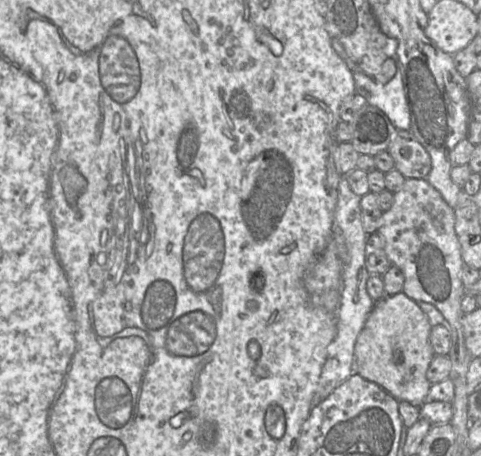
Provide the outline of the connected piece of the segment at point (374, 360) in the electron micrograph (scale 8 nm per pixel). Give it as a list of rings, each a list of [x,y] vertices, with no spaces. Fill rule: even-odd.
[[[402,291],[375,302],[356,340],[355,370],[398,401],[421,407],[429,399],[431,383],[426,373],[435,353],[430,344],[431,324],[417,302]]]

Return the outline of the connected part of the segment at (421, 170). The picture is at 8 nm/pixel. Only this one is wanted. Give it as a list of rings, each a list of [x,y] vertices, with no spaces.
[[[397,130],[387,152],[395,162],[394,168],[405,178],[427,179],[431,157],[409,130]]]

